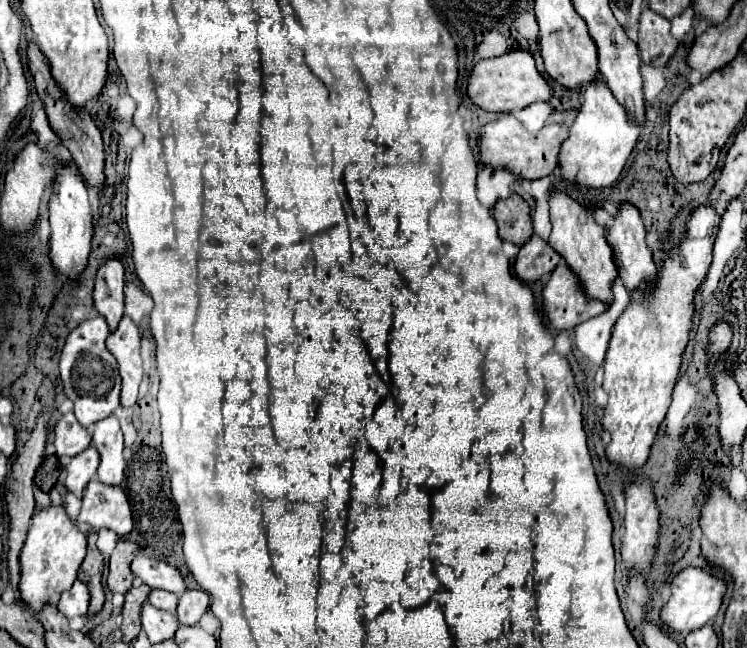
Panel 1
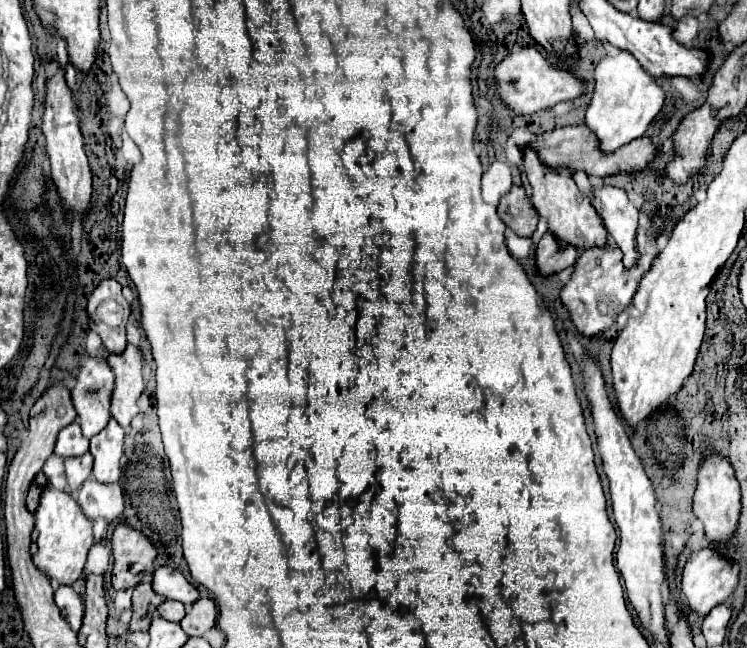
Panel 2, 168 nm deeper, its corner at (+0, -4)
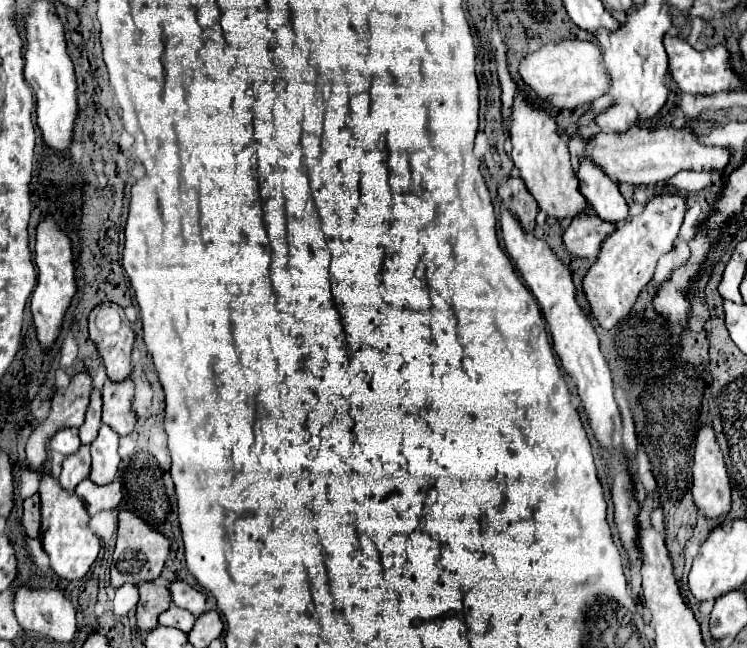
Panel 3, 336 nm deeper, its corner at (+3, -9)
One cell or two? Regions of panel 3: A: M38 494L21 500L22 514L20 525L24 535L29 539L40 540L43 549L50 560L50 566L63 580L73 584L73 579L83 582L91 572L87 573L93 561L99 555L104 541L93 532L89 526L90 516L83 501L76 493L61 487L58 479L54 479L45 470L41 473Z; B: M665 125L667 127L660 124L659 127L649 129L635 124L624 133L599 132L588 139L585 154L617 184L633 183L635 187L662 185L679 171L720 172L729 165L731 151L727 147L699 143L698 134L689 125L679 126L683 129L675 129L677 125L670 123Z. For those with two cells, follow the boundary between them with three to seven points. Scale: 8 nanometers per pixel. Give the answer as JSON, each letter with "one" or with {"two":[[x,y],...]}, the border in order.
{"A":{"two":[[38,494],[40,517],[40,539]]},"B":"one"}

